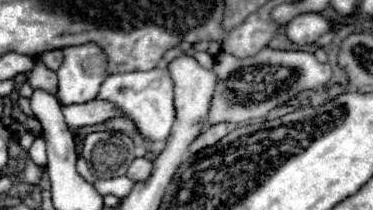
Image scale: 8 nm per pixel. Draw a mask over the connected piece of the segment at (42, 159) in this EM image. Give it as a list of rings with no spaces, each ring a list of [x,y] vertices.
[[[37,137],[28,150],[29,157],[38,166],[45,166],[47,163],[46,143],[43,137]]]

